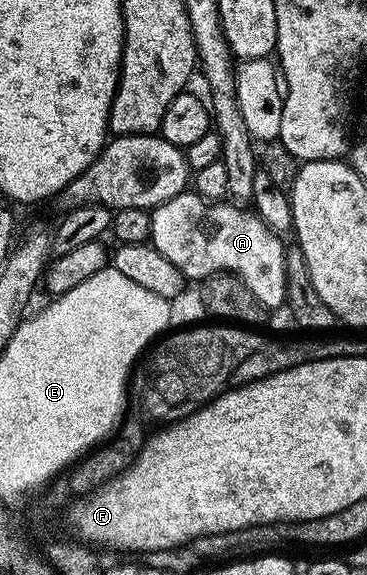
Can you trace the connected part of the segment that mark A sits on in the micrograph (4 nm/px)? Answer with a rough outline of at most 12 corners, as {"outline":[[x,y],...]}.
{"outline":[[188,196],[151,210],[150,243],[185,278],[227,271],[255,287],[281,238],[216,203],[188,225]]}

